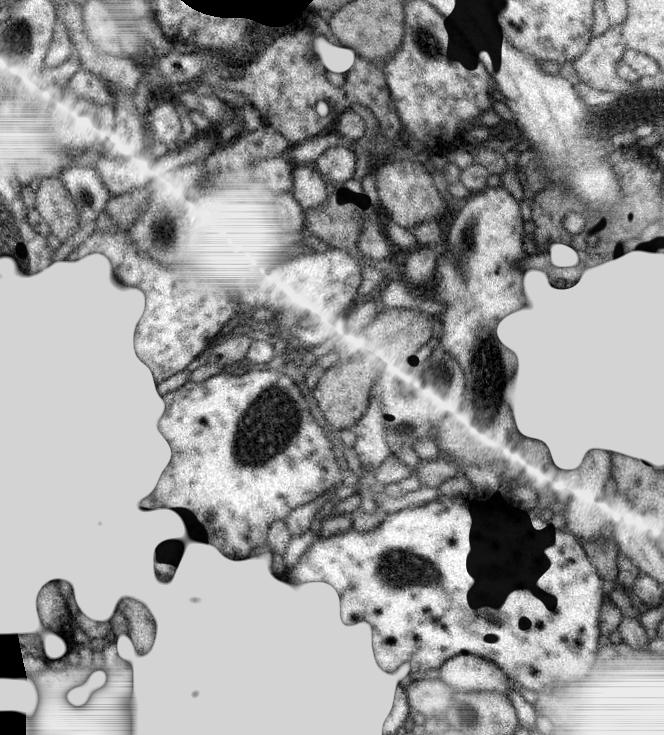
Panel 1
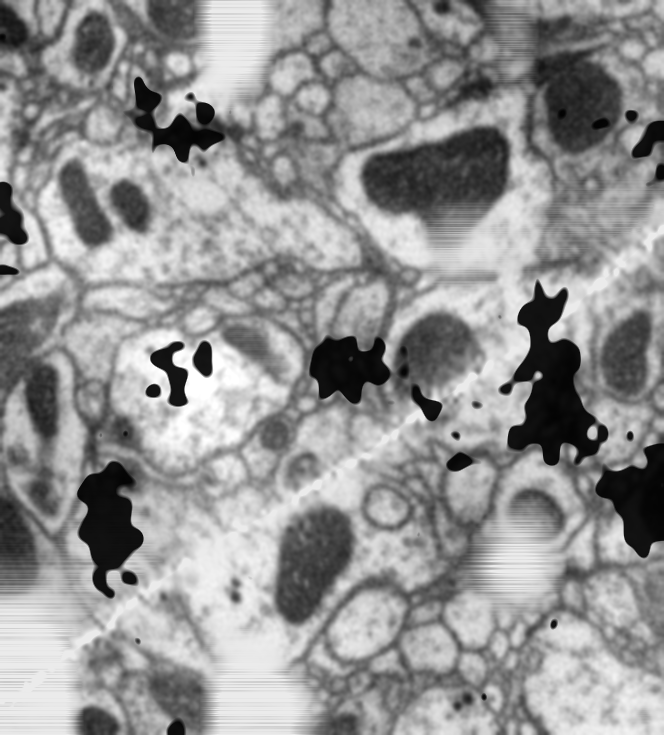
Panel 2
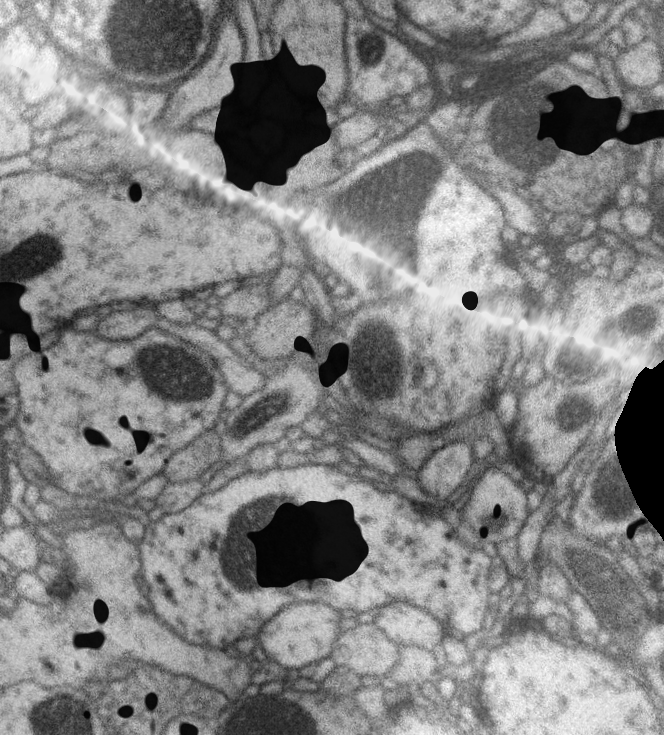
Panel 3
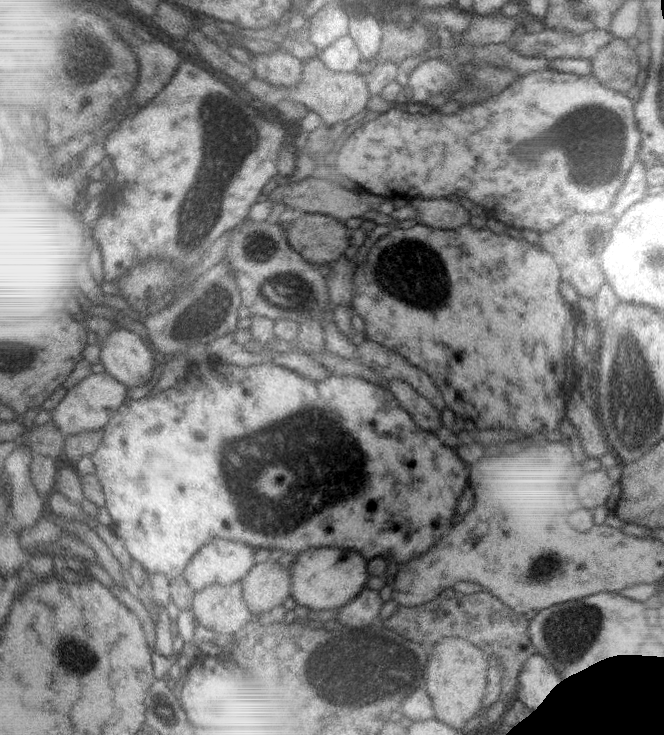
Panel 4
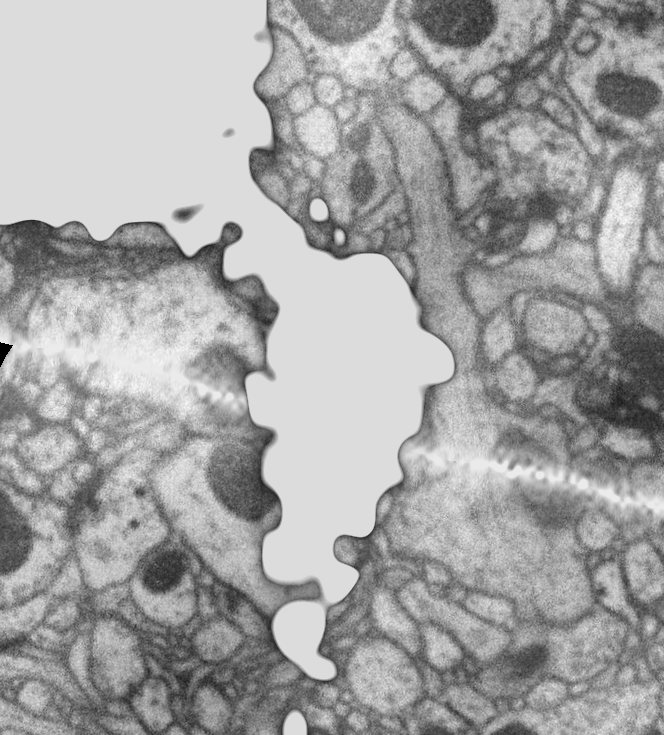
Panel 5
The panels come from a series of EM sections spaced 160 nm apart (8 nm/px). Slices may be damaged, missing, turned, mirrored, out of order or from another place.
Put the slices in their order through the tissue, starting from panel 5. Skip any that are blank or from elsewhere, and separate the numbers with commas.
5, 2, 3, 4, 1

